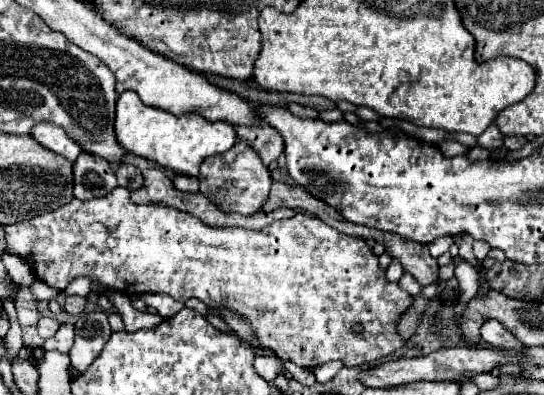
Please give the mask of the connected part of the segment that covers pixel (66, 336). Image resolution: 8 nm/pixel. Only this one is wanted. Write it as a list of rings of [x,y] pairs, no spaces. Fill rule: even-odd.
[[[63,323],[59,327],[59,331],[51,337],[45,339],[45,351],[61,351],[61,353],[69,353],[73,347],[73,337],[75,337],[75,329],[73,323]]]

